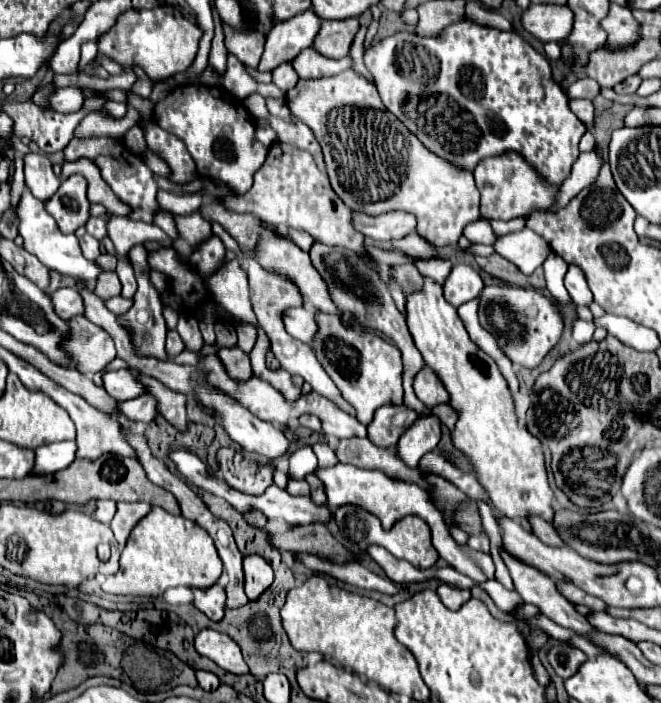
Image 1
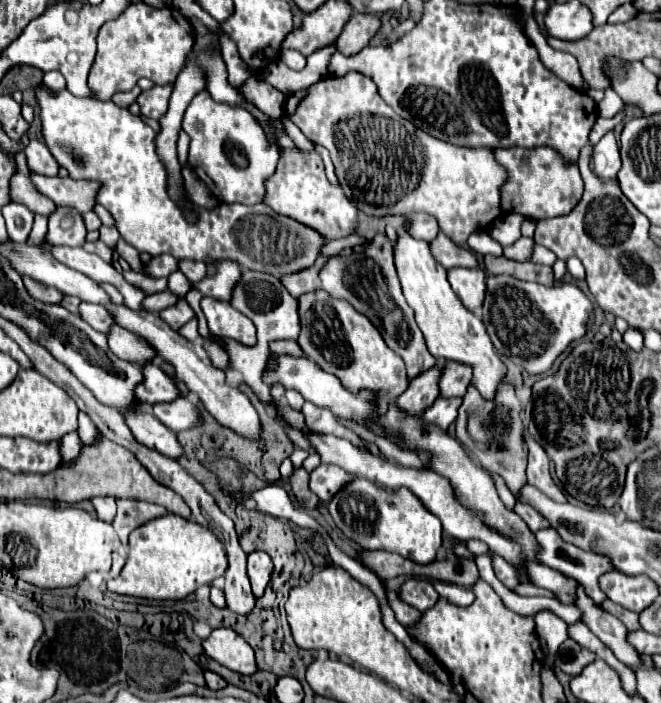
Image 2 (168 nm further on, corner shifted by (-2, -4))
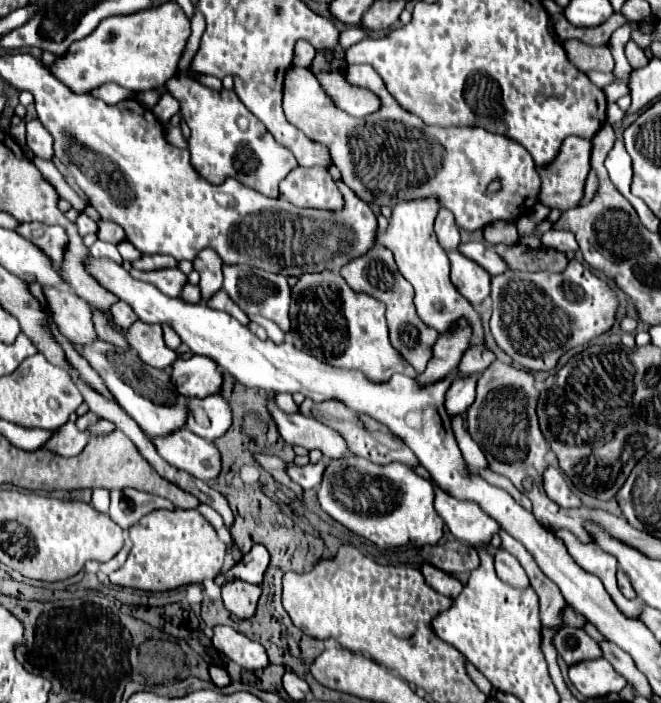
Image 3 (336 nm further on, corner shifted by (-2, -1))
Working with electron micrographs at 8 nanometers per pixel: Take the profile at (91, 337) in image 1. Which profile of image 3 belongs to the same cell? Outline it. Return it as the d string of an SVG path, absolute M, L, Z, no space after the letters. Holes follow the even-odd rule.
M136 321L128 329L126 339L132 345L132 349L138 353L138 357L152 367L166 369L178 359L176 353L166 347L160 325L148 325L144 321Z

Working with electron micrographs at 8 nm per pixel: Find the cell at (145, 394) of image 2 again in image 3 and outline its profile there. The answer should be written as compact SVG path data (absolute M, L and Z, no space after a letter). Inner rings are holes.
M192 355L188 361L178 359L172 367L172 381L188 397L214 395L222 387L222 371L212 357Z

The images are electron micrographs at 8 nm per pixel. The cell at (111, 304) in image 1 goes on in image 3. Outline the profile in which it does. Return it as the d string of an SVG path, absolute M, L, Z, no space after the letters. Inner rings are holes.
M188 283L188 287L184 287L184 295L180 295L180 297L188 303L200 303L202 301L202 291L200 291L198 285Z

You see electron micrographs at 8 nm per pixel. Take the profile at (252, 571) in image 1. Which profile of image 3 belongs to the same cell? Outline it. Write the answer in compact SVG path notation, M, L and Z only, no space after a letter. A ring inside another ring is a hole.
M254 545L234 567L224 571L224 577L226 577L226 581L240 579L240 581L246 581L246 583L260 585L262 575L268 567L268 559L270 557L268 557L266 547L264 545Z

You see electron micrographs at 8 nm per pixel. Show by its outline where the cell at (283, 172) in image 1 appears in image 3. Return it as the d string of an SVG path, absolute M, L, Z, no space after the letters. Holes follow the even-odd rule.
M296 167L296 171L280 183L280 197L296 207L338 211L344 205L336 181L324 167Z

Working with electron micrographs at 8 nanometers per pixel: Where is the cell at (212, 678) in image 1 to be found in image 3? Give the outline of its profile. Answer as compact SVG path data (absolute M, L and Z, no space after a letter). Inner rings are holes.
M210 665L210 677L212 677L212 683L216 687L226 687L230 683L230 677L228 677L226 669L218 667L218 665Z

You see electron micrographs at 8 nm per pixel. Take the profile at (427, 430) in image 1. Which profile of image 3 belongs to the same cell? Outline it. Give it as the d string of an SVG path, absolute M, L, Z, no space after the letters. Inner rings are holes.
M462 375L460 379L456 379L456 383L452 383L452 387L448 389L450 415L460 415L474 403L476 381L478 381L478 375Z

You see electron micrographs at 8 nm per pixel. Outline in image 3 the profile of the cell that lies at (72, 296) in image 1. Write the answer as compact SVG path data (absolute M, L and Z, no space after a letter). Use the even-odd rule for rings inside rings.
M118 301L116 305L112 305L112 317L124 329L128 329L138 319L138 315L132 311L132 307L128 303L124 303L124 301Z

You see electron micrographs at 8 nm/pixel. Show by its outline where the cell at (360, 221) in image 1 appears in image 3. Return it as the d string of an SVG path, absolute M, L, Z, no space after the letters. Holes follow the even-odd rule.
M444 207L440 209L440 213L438 213L438 217L436 217L434 231L436 231L438 239L440 239L440 245L442 245L446 251L458 249L458 245L460 245L460 227L456 225L452 211L448 211L448 209L444 209Z

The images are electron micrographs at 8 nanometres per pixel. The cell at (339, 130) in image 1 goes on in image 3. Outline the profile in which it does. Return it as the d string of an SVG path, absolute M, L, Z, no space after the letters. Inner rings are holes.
M350 65L348 81L360 87L368 87L370 91L376 91L384 107L380 107L376 115L368 115L364 119L350 119L350 115L344 115L338 107L334 107L334 103L324 95L320 83L308 69L290 67L286 71L286 81L284 81L284 113L286 113L286 119L292 125L296 125L300 131L304 131L306 137L318 143L324 143L332 151L334 165L342 171L342 181L360 199L368 203L376 203L376 205L384 203L392 207L396 201L438 195L442 207L448 207L454 213L458 227L468 229L468 231L482 229L488 223L494 223L498 219L514 221L518 219L518 215L522 215L524 211L530 211L538 203L540 175L538 175L532 155L520 143L504 135L484 131L482 127L430 127L426 125L416 115L408 113L404 107L396 103L396 99L386 89L382 77L368 65ZM496 177L502 183L502 191L500 195L488 197L486 187Z

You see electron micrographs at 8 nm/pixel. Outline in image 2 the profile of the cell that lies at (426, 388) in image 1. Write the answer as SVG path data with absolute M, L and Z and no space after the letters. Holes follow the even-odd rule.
M448 362L442 366L442 374L438 380L442 398L462 398L470 384L472 372L468 366L460 366L458 362Z

